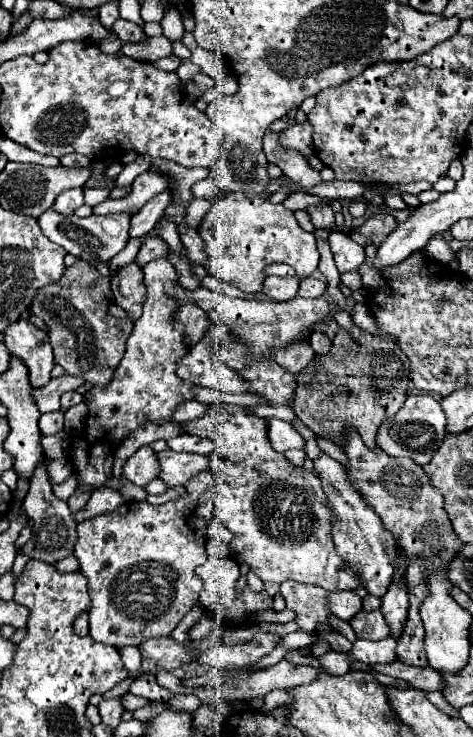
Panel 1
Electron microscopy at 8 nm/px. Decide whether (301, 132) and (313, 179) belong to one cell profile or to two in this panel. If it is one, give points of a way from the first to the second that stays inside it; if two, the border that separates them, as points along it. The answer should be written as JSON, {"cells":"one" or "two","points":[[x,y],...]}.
{"cells":"two","points":[[279,132],[278,140],[282,146],[286,146],[287,149],[292,149],[300,152],[300,154],[305,159],[308,160]]}

